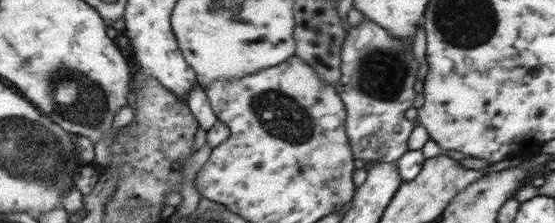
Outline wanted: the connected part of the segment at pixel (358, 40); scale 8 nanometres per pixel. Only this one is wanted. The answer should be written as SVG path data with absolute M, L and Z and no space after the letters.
M368 18L359 25L350 26L341 47L341 77L334 87L347 111L344 127L354 149L366 149L358 143L368 141L372 135L396 131L400 135L404 133L404 145L406 151L409 150L409 136L417 122L406 119L404 113L414 105L417 95L414 84L419 69L420 63L414 57L408 40L395 38Z

